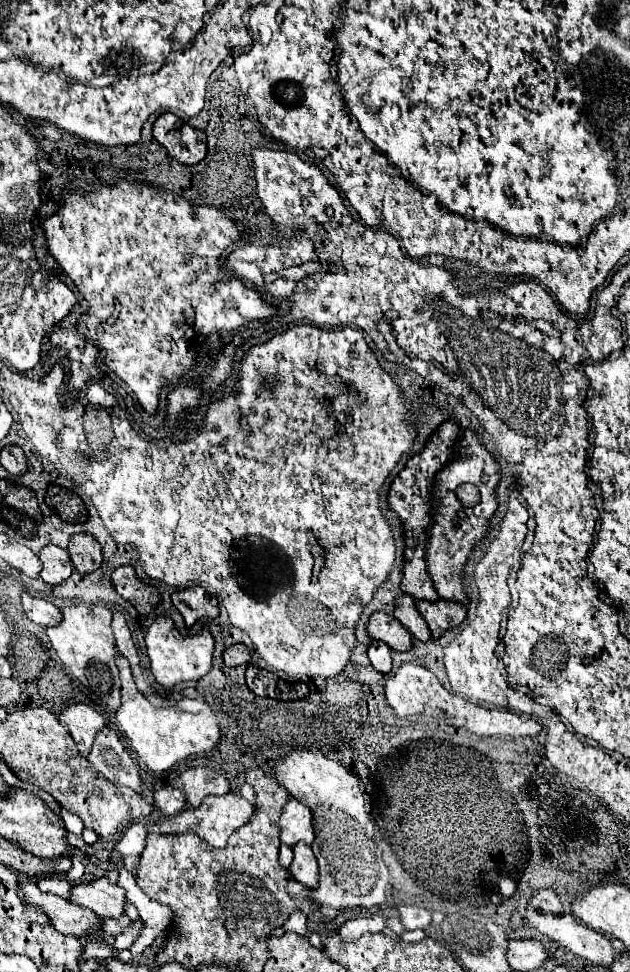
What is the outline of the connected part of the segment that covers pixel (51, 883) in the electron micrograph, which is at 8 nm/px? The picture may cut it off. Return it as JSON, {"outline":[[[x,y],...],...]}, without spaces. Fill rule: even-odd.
{"outline":[[[49,875],[49,877],[41,877],[37,881],[39,889],[41,891],[47,891],[47,893],[53,893],[53,895],[59,895],[63,899],[69,899],[69,889],[73,887],[73,883],[65,877],[59,877],[59,875]]]}

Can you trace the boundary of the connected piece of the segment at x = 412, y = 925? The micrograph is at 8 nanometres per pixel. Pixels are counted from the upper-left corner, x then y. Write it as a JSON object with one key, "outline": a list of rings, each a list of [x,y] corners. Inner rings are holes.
{"outline":[[[403,905],[399,907],[401,913],[401,921],[403,925],[411,931],[411,929],[427,929],[431,925],[431,909],[423,909],[417,905]]]}

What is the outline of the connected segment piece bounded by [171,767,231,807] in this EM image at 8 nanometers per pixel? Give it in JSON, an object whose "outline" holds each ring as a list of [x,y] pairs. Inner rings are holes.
{"outline":[[[209,767],[187,769],[177,779],[173,779],[171,785],[183,789],[187,795],[187,801],[193,807],[199,807],[203,797],[207,797],[207,795],[225,795],[231,791],[229,781],[221,773],[217,773]]]}

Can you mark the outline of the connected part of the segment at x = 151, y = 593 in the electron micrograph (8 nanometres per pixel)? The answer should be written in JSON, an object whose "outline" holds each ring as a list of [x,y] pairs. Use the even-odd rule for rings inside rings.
{"outline":[[[123,565],[115,569],[111,575],[111,581],[117,593],[123,599],[127,599],[141,615],[149,615],[153,607],[161,603],[161,595],[157,587],[143,583],[131,565]]]}

